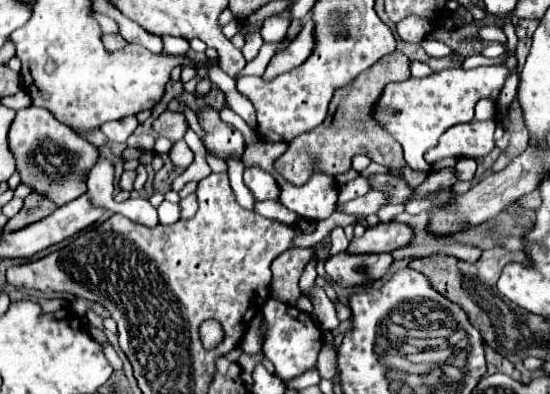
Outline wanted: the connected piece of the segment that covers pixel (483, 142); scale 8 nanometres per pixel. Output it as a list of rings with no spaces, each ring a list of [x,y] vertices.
[[[494,120],[452,126],[442,134],[438,146],[424,154],[424,160],[434,164],[442,158],[482,158],[494,148],[494,128]]]

